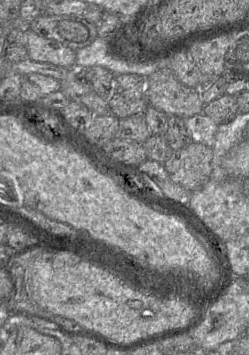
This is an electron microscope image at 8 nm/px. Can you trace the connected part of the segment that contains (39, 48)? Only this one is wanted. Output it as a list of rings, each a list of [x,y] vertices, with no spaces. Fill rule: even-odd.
[[[26,29],[28,58],[35,62],[47,62],[65,68],[74,68],[76,51],[53,39],[39,36]]]

